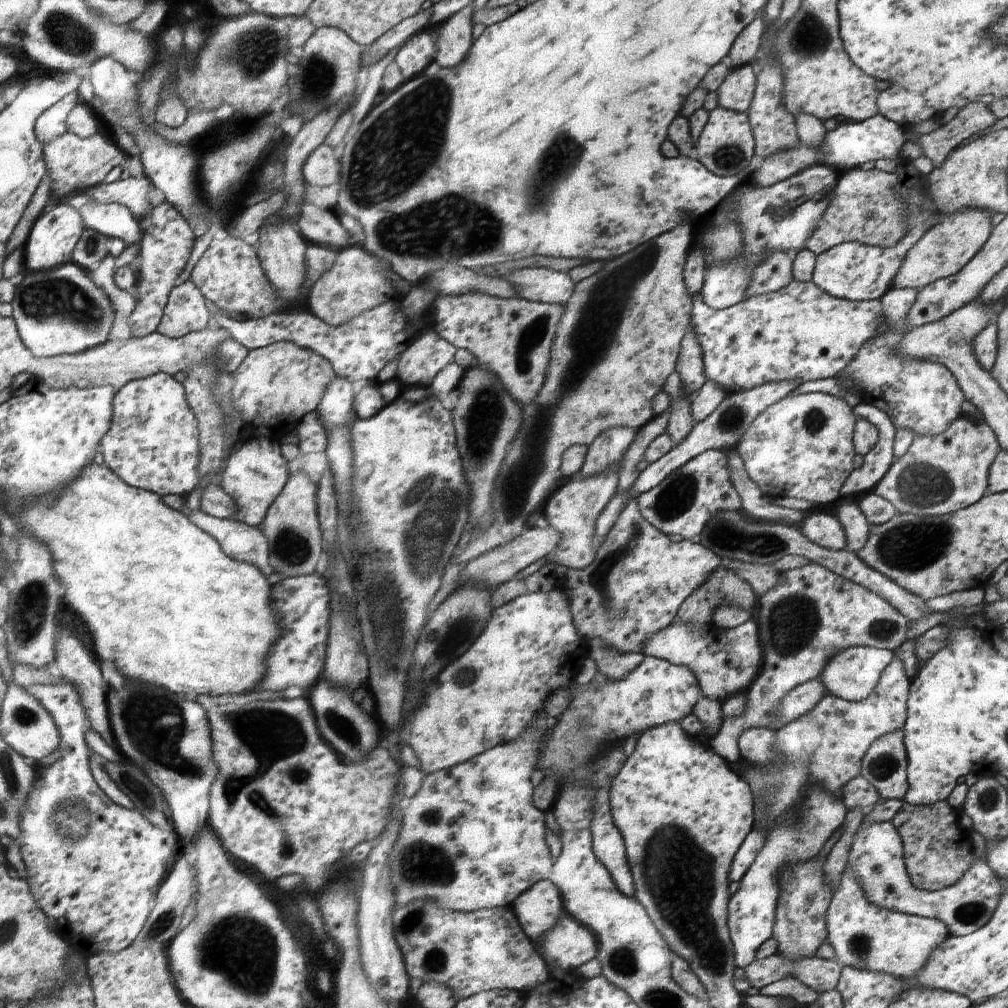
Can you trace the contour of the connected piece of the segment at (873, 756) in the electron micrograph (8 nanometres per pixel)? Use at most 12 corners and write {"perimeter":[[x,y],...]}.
{"perimeter":[[903,730],[877,738],[859,775],[882,800],[908,790]]}

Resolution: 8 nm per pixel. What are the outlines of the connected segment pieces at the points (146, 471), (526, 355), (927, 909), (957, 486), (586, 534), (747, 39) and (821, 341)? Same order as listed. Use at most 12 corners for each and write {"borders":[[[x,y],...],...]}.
{"borders":[[[182,383],[115,392],[98,451],[126,484],[187,497],[200,429]],[[478,291],[436,297],[438,336],[510,396],[546,382],[563,305]],[[891,821],[856,831],[845,870],[872,904],[940,919],[957,937],[982,928],[1002,890],[976,831],[956,884],[917,889]],[[961,414],[914,436],[872,492],[898,513],[952,514],[987,493],[1000,449]],[[621,462],[570,482],[543,512],[562,535],[548,556],[568,569],[594,560],[595,520],[617,491]],[[754,19],[734,43],[730,65],[752,62],[763,45],[766,24]],[[812,280],[711,309],[706,380],[730,393],[838,378],[885,335],[880,299]]]}

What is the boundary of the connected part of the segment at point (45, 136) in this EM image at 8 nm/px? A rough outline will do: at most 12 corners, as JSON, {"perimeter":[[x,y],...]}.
{"perimeter":[[70,93],[38,118],[41,143],[67,131],[67,116],[76,104]]}

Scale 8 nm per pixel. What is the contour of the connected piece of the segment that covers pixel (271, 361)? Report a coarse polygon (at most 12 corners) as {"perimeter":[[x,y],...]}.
{"perimeter":[[280,341],[232,373],[254,439],[281,440],[316,410],[336,373]]}

